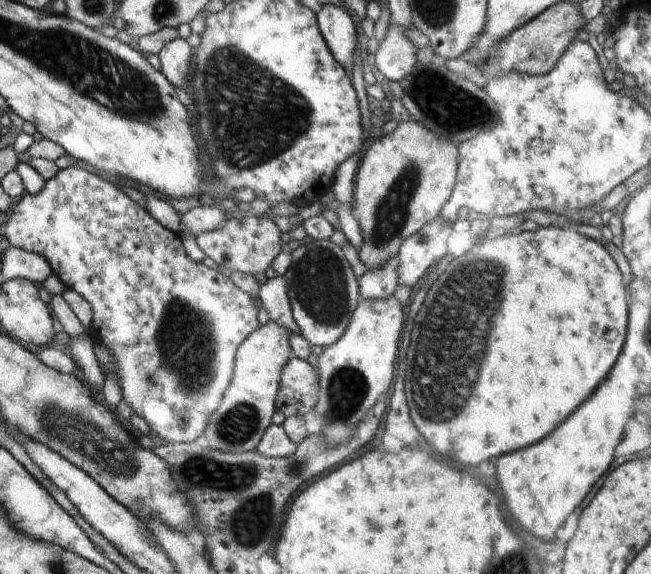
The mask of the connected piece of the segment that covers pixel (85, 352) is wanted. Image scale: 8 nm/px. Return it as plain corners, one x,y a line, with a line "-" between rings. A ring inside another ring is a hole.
74,336
71,339
73,359
78,362
91,388
98,390
104,386
103,374
96,361
93,341
88,336

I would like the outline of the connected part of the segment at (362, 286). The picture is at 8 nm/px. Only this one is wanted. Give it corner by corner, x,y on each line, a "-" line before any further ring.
394,254
394,258
388,258
388,262
380,268
367,269
357,281
359,295
363,300
390,298
398,282
398,254

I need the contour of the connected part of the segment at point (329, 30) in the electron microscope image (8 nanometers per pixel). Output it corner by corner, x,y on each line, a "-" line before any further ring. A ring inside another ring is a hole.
321,5
322,8
316,13
320,32
334,60
352,77
355,67
353,54
357,42
355,17
340,6

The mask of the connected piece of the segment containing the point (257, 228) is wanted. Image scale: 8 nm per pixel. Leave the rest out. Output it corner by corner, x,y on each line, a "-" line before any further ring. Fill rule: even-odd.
240,214
236,217
231,216
230,220
226,220
226,224
218,230
212,230
212,232
202,232
200,236
196,237
196,242
200,247
200,250
204,252
205,256
212,258
218,266
224,266
234,272
244,272
244,274
258,274
264,272
268,266
272,266
273,260
280,254
281,248
281,232
274,224
274,221
267,219
264,216
254,216
254,214

